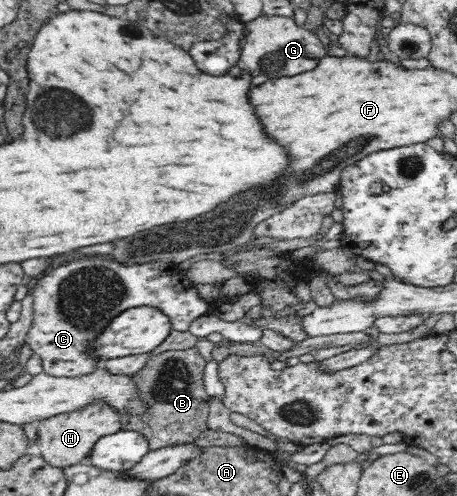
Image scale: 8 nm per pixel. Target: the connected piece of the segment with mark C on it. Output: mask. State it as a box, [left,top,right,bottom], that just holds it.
[26,257,221,376]

